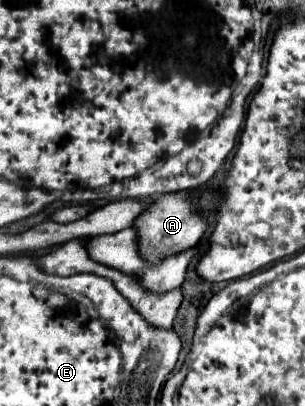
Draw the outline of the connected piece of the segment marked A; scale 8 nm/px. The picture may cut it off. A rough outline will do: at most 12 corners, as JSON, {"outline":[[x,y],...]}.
{"outline":[[189,194],[159,196],[133,222],[143,260],[197,246],[207,230]]}

